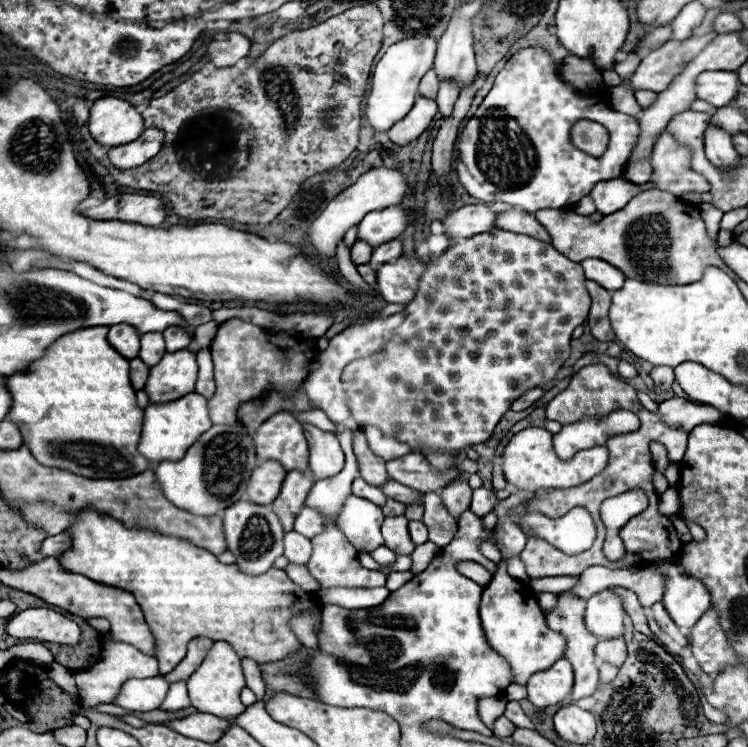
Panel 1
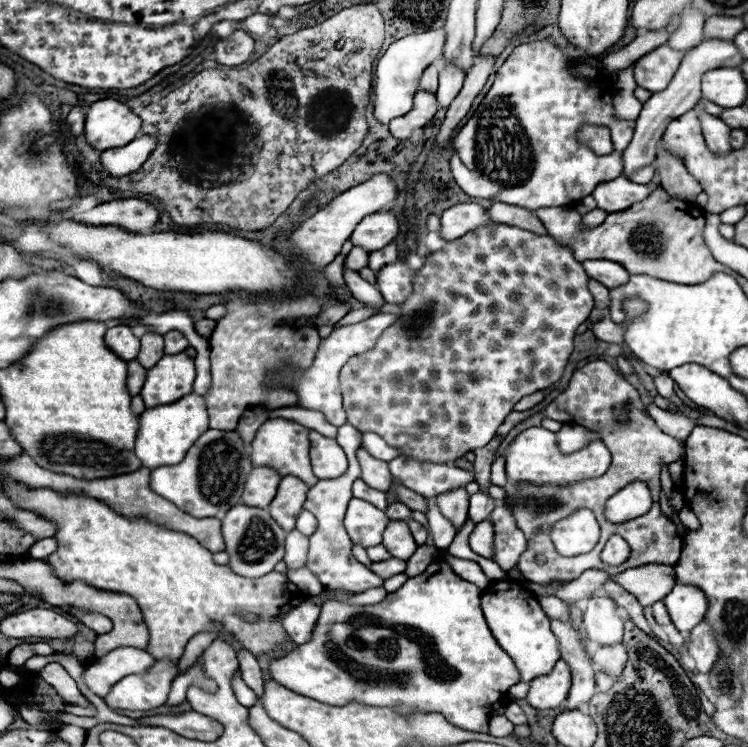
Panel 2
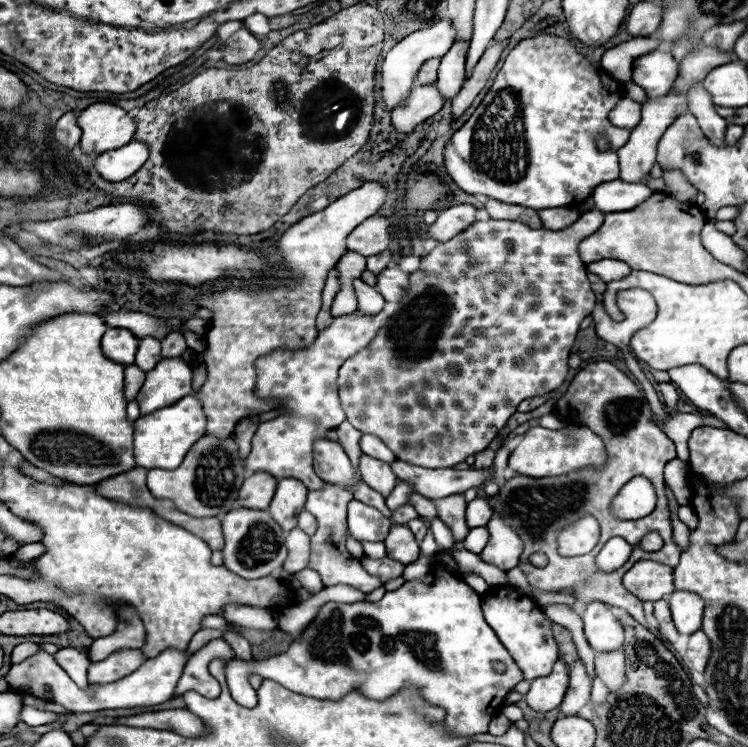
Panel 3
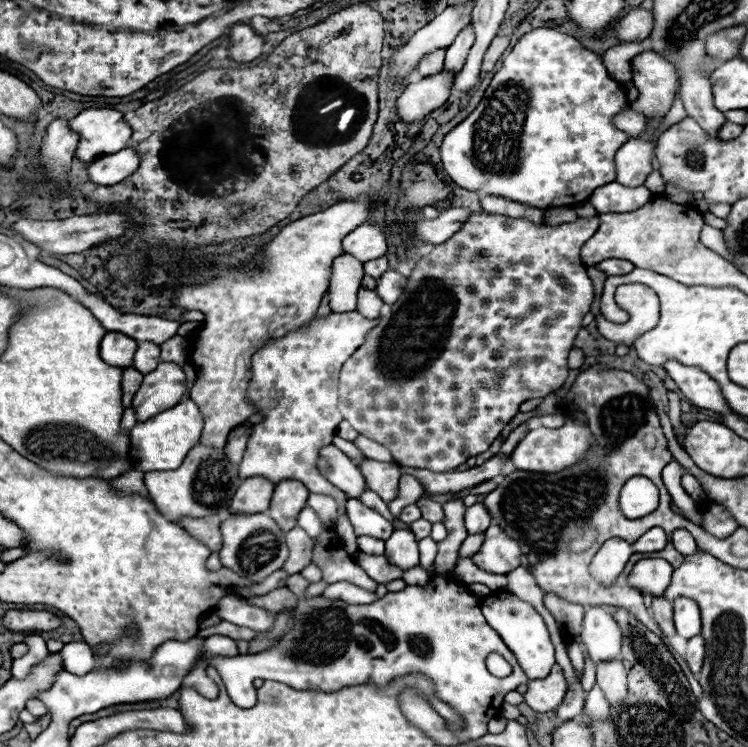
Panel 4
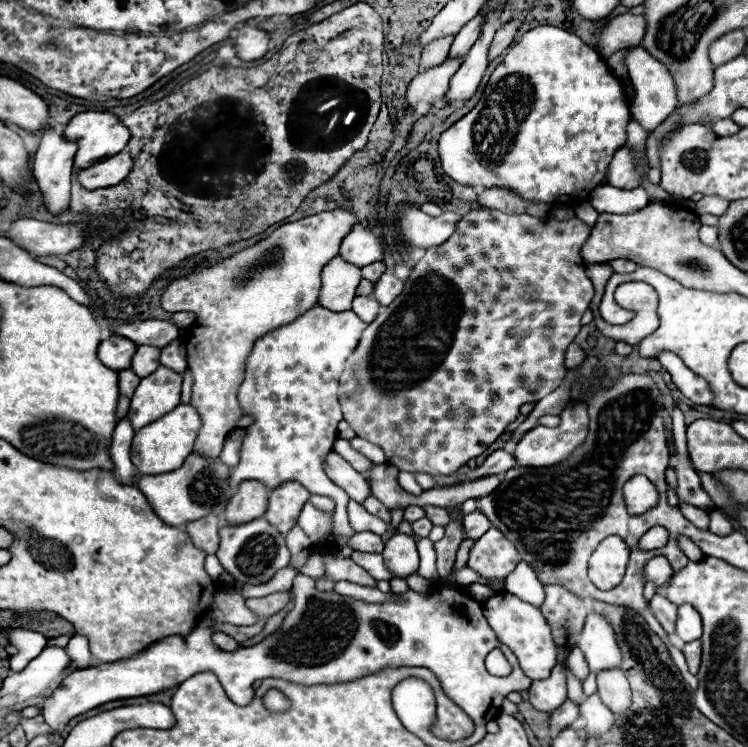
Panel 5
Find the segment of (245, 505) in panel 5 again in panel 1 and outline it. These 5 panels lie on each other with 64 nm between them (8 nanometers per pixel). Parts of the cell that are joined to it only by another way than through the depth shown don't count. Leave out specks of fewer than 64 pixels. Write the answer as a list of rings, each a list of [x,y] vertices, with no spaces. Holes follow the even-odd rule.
[[[268,460],[262,462],[250,478],[248,490],[246,490],[246,498],[252,502],[260,502],[260,504],[272,504],[282,488],[282,482],[286,478],[286,470],[280,462]]]

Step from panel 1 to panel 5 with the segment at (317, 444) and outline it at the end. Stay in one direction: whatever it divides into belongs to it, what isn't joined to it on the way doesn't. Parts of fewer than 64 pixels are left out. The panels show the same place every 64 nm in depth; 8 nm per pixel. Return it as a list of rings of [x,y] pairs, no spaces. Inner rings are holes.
[[[330,452],[326,456],[326,460],[324,460],[324,472],[352,500],[364,502],[364,498],[368,498],[368,494],[370,494],[368,480],[358,470],[354,470],[338,452]]]

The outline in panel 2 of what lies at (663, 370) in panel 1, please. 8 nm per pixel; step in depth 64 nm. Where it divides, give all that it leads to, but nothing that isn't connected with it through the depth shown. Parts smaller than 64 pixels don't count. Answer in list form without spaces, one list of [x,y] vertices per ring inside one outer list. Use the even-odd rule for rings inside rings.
[[[660,372],[658,376],[654,376],[654,386],[656,386],[658,394],[664,398],[672,396],[672,392],[674,392],[674,380],[670,378],[668,372]]]

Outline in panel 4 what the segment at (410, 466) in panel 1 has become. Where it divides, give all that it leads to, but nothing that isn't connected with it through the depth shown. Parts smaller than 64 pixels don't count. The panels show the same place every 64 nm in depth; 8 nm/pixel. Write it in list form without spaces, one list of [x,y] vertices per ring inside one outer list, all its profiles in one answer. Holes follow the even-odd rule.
[[[498,454],[492,460],[488,460],[486,464],[464,470],[464,472],[452,470],[452,472],[442,474],[442,472],[416,470],[416,468],[408,470],[408,466],[400,466],[400,472],[414,476],[422,484],[424,494],[428,494],[428,496],[444,496],[444,494],[456,494],[460,490],[468,490],[472,486],[478,486],[478,484],[482,484],[486,480],[492,480],[492,478],[500,476],[506,462],[508,462],[508,458],[502,458]]]

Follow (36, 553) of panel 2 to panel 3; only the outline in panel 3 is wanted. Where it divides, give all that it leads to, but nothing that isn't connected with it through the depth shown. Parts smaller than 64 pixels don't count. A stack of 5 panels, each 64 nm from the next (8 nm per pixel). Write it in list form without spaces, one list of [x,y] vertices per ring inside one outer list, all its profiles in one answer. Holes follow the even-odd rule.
[[[36,542],[36,544],[24,544],[20,550],[16,550],[16,554],[12,554],[12,558],[16,560],[22,560],[22,562],[28,562],[28,560],[34,560],[36,556],[44,554],[46,548],[42,542]]]

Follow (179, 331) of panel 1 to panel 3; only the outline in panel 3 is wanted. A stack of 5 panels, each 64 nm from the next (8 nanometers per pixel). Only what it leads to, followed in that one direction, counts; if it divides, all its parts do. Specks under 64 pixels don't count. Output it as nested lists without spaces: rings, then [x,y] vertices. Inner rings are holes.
[[[172,332],[172,334],[166,334],[162,338],[162,358],[176,358],[176,356],[182,356],[184,350],[186,350],[186,340],[180,332]]]

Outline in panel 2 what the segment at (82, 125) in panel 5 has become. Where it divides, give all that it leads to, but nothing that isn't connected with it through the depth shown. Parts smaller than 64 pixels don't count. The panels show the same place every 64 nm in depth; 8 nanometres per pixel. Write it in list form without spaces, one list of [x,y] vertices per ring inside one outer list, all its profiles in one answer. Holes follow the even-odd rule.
[[[98,100],[86,114],[86,140],[98,148],[124,146],[140,134],[142,120],[118,100]]]

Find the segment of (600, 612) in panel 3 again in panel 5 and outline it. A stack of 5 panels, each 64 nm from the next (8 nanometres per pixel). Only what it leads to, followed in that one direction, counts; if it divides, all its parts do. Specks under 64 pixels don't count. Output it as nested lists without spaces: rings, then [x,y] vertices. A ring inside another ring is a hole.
[[[588,614],[584,630],[580,632],[578,646],[582,648],[592,672],[620,666],[620,646],[612,624],[602,614]]]

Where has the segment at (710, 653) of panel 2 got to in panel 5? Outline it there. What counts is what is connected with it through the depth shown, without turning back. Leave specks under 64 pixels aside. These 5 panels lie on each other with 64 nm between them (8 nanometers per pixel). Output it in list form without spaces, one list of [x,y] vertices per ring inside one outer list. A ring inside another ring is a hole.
[[[700,640],[688,642],[682,652],[684,652],[684,656],[686,656],[686,662],[688,662],[690,672],[696,674],[698,668],[700,668],[700,656],[702,656],[702,644],[700,644]]]

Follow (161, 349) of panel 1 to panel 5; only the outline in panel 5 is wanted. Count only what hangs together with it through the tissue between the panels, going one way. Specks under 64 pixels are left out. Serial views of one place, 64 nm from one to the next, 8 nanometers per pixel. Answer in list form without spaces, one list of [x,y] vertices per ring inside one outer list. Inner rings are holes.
[[[138,346],[138,352],[132,358],[132,370],[140,378],[152,374],[160,366],[158,356],[160,356],[160,348],[154,348],[154,346]]]

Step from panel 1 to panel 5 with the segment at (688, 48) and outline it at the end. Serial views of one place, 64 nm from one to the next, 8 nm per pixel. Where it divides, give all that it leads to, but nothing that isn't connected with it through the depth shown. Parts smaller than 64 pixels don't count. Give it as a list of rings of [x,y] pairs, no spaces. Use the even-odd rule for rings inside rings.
[[[636,46],[626,54],[626,66],[628,66],[628,76],[632,86],[636,86],[636,100],[630,100],[630,114],[636,118],[648,132],[654,130],[678,104],[676,100],[676,84],[674,78],[670,76],[668,68],[656,60],[652,54],[648,54],[644,48]]]

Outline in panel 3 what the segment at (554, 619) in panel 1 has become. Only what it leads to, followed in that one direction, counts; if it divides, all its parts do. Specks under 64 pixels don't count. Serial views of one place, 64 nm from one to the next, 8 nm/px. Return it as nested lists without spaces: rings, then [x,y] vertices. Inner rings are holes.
[[[554,624],[554,638],[558,640],[558,648],[560,648],[560,656],[566,662],[568,670],[570,670],[570,686],[566,690],[564,702],[560,704],[560,710],[564,716],[568,714],[578,714],[582,710],[582,706],[586,706],[590,702],[590,694],[592,694],[592,678],[586,672],[586,666],[582,664],[576,646],[572,642],[572,634],[560,626]]]

